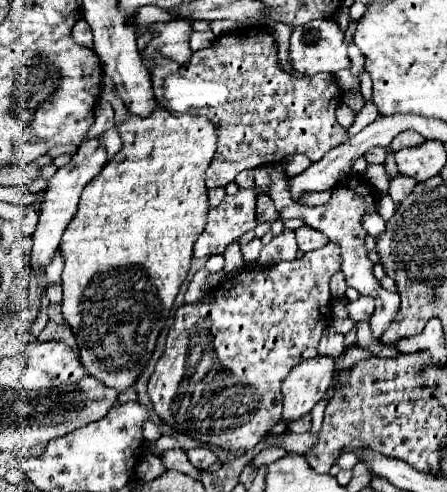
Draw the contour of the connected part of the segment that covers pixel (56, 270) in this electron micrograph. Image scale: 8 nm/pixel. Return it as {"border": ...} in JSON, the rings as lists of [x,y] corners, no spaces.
{"border":[[[55,252],[53,260],[51,260],[49,266],[45,268],[45,272],[47,272],[47,280],[49,280],[49,284],[61,278],[63,272],[63,256],[61,256],[61,252]]]}

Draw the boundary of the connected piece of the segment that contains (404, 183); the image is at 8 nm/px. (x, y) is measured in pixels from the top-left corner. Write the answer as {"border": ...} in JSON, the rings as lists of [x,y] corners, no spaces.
{"border":[[[397,176],[397,178],[393,178],[393,180],[391,180],[391,186],[389,186],[389,196],[391,196],[391,200],[393,200],[395,204],[403,202],[403,200],[409,196],[409,192],[413,190],[415,184],[417,184],[417,182],[415,182],[415,180],[409,180],[407,176]]]}

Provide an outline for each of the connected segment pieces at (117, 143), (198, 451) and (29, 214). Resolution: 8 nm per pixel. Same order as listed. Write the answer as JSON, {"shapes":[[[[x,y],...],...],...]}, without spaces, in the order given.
{"shapes":[[[[111,128],[111,130],[103,132],[101,142],[105,144],[105,150],[109,152],[109,156],[111,156],[111,158],[113,158],[115,154],[119,154],[119,152],[121,152],[121,148],[123,148],[123,140],[121,140],[121,136],[119,136],[117,128]]],[[[193,448],[193,450],[187,452],[187,458],[199,470],[207,470],[217,460],[215,454],[209,448]]],[[[27,206],[27,208],[25,208],[25,234],[27,234],[27,236],[31,236],[31,234],[35,232],[37,222],[39,222],[39,216],[33,212],[31,206]]]]}

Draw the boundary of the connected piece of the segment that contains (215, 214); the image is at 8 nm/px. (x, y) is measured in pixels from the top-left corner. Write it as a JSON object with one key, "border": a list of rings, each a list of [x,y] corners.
{"border":[[[239,190],[239,194],[225,196],[225,200],[217,208],[211,208],[207,228],[197,238],[193,256],[195,258],[205,258],[205,256],[213,256],[213,254],[223,254],[223,250],[233,240],[237,240],[237,238],[241,238],[241,234],[253,230],[257,226],[257,222],[255,222],[255,202],[257,202],[257,194],[253,190]]]}

